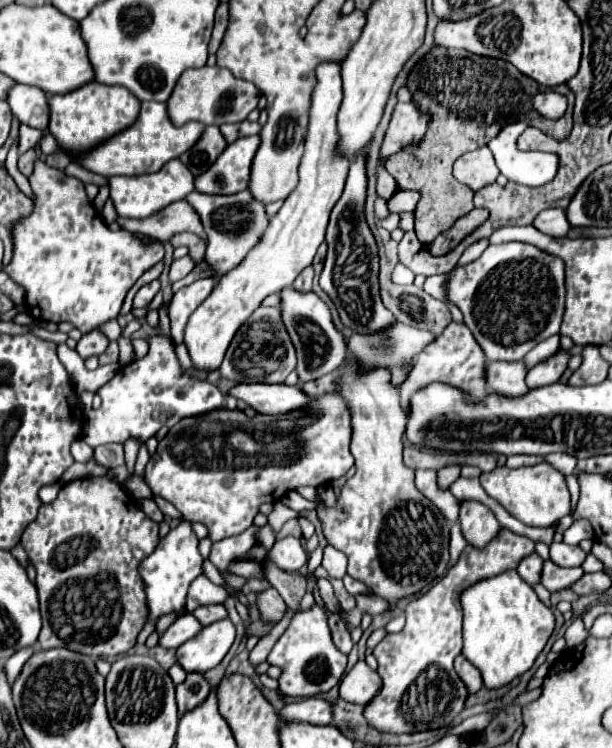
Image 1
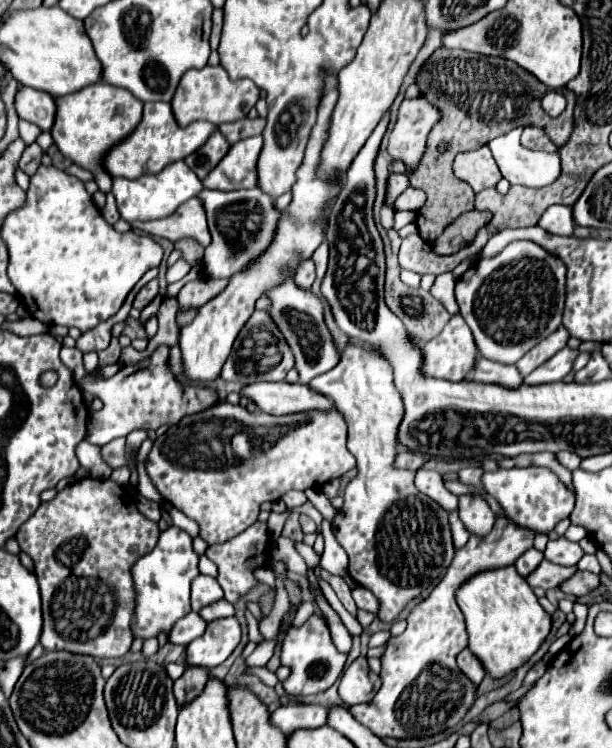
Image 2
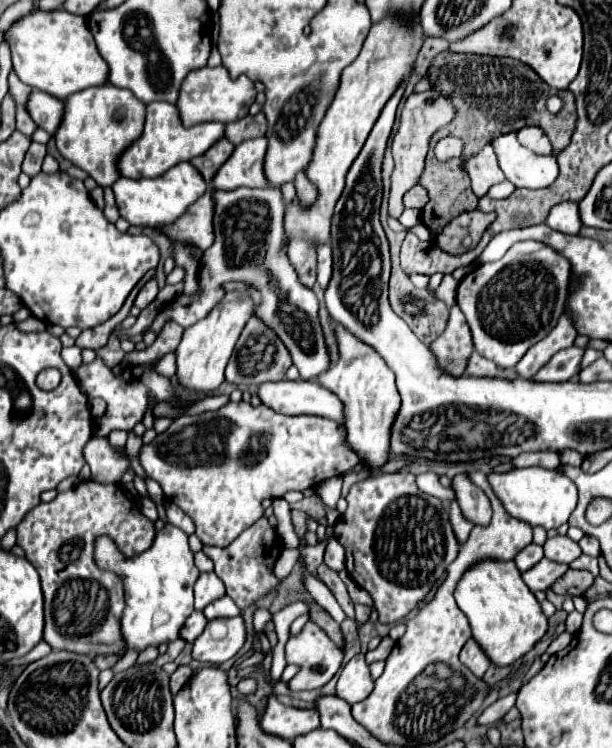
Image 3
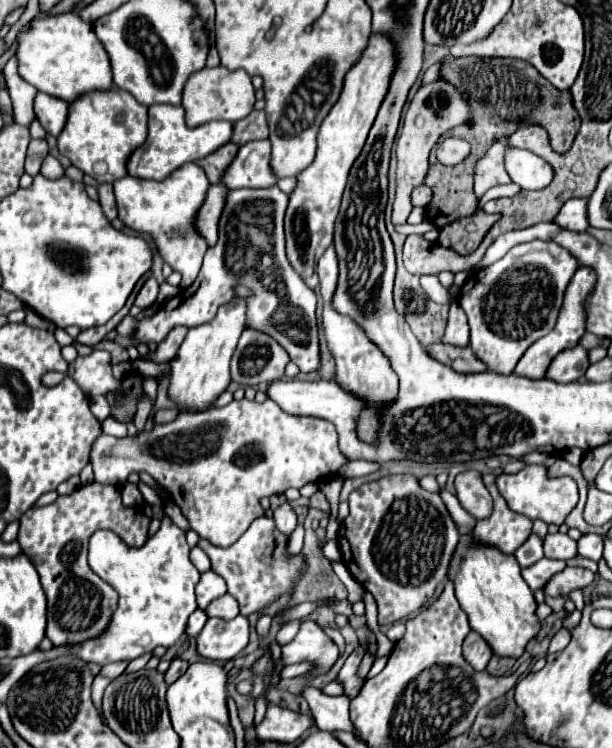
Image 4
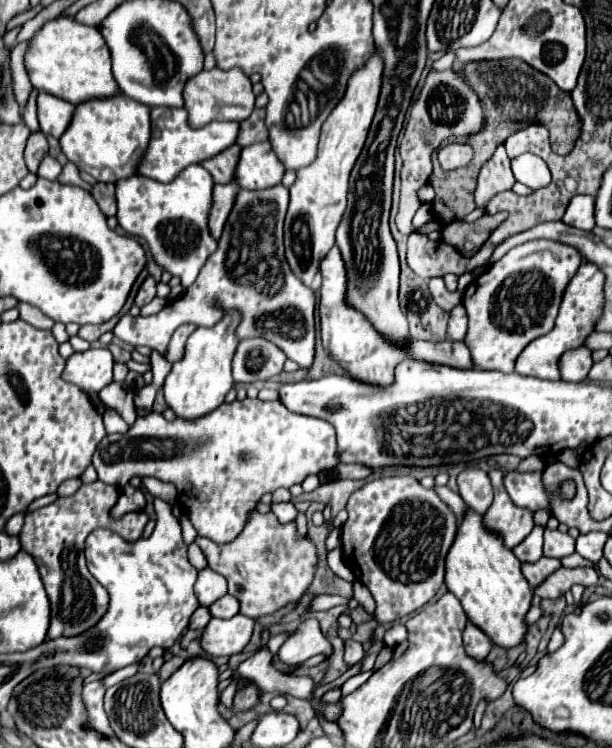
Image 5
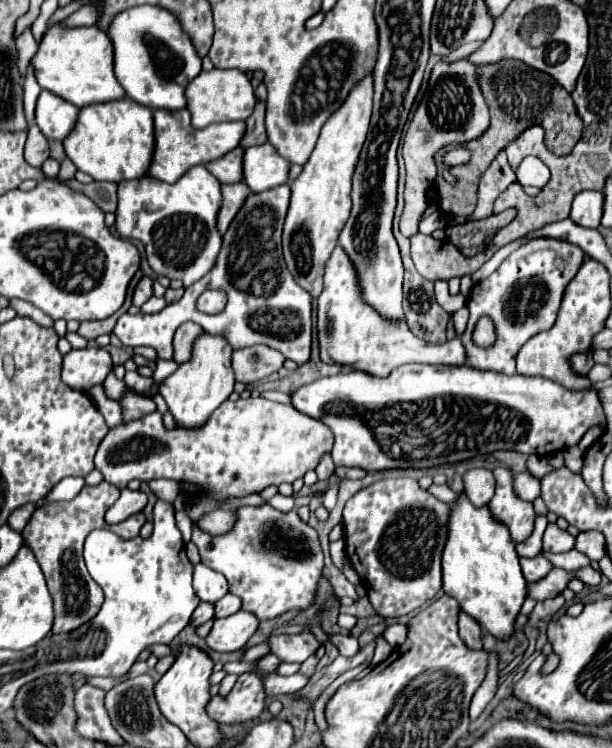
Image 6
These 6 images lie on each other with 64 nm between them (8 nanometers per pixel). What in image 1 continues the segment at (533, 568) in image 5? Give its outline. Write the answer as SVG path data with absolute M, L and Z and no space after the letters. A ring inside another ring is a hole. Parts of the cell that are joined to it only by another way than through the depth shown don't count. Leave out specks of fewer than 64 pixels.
M544 562L542 570L542 586L546 586L550 592L558 592L564 588L570 588L580 576L584 574L582 568L562 568L554 562Z

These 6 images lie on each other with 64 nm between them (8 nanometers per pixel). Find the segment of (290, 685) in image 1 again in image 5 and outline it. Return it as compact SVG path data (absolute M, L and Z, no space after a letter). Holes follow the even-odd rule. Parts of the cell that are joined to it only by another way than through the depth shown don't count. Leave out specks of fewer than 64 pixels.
M306 618L298 630L282 644L280 648L280 660L284 664L300 664L316 654L324 654L326 658L332 656L332 644L322 634L316 618Z

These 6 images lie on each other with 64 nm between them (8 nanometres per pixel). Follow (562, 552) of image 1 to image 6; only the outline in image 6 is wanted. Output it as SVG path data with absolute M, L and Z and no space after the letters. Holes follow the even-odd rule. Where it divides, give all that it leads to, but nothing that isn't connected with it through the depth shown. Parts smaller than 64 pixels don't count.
M548 524L544 532L544 552L560 554L570 552L574 548L574 536L570 536L566 530L560 530L556 524Z

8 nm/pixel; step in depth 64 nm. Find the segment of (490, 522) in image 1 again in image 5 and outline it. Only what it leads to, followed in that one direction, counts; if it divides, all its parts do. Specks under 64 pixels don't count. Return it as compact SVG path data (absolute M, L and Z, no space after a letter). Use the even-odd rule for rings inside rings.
M466 468L458 474L458 492L466 506L478 514L484 514L492 504L492 486L480 468Z

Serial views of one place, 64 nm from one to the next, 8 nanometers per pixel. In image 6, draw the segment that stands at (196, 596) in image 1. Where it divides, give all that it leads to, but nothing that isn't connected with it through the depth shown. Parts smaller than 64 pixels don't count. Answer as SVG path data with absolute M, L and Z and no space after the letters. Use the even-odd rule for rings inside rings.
M198 564L194 568L194 592L202 602L214 604L216 600L228 594L228 582L220 572L214 572L212 568Z

